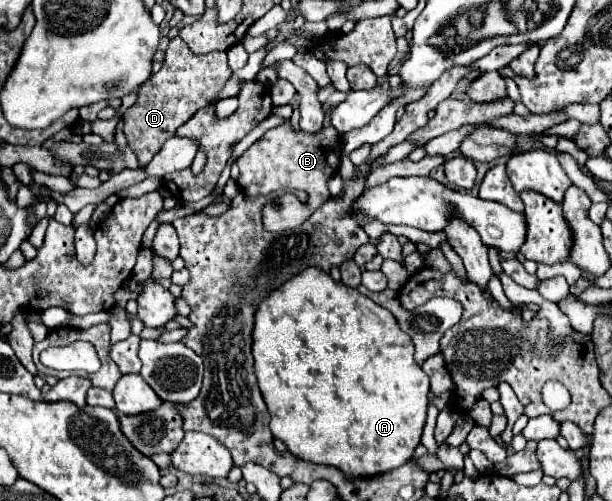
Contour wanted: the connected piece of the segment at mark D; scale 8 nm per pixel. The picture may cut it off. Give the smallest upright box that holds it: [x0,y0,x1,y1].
[123,36,233,168]

